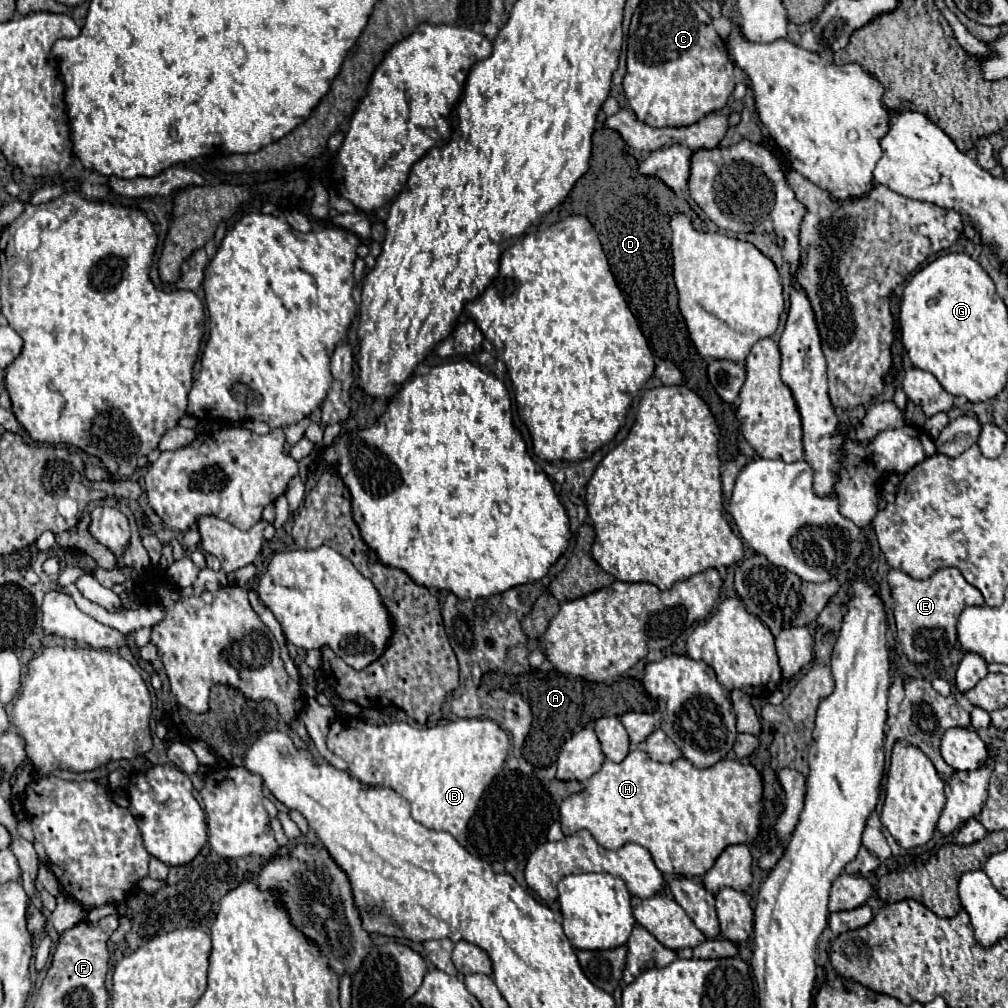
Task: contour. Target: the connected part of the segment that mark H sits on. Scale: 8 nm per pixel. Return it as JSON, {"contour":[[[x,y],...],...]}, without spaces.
{"contour":[[[633,749],[621,763],[605,761],[601,771],[583,783],[583,791],[569,795],[559,807],[559,819],[563,835],[573,835],[579,829],[587,829],[597,843],[607,849],[637,843],[651,853],[661,873],[701,877],[713,867],[715,859],[727,845],[759,843],[761,793],[761,775],[753,765],[723,759],[713,767],[697,769],[685,757],[671,763],[655,763],[647,753]]]}

